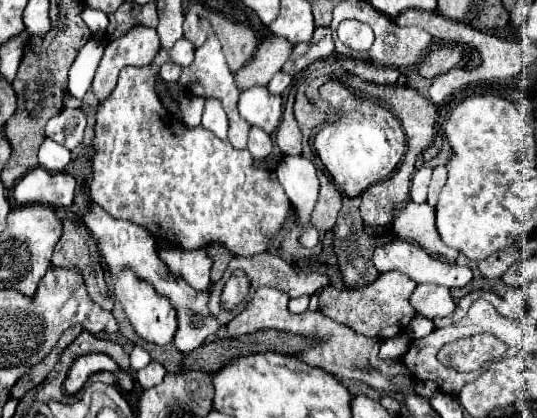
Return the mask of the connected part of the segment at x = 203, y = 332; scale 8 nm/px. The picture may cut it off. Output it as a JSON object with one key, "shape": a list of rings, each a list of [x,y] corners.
{"shape":[[[90,201],[88,211],[84,213],[84,223],[92,231],[92,237],[98,241],[98,249],[100,249],[102,257],[106,259],[110,271],[118,271],[120,267],[132,267],[140,279],[148,281],[160,295],[164,295],[172,301],[172,305],[178,311],[178,331],[176,331],[176,337],[174,337],[176,349],[180,349],[182,353],[190,353],[192,349],[200,347],[208,335],[212,335],[220,329],[216,319],[210,317],[210,313],[208,313],[208,295],[210,295],[210,291],[196,293],[180,277],[170,275],[166,265],[160,261],[160,257],[156,253],[154,237],[148,235],[146,229],[140,229],[138,225],[132,225],[132,223],[110,217],[94,201]]]}

